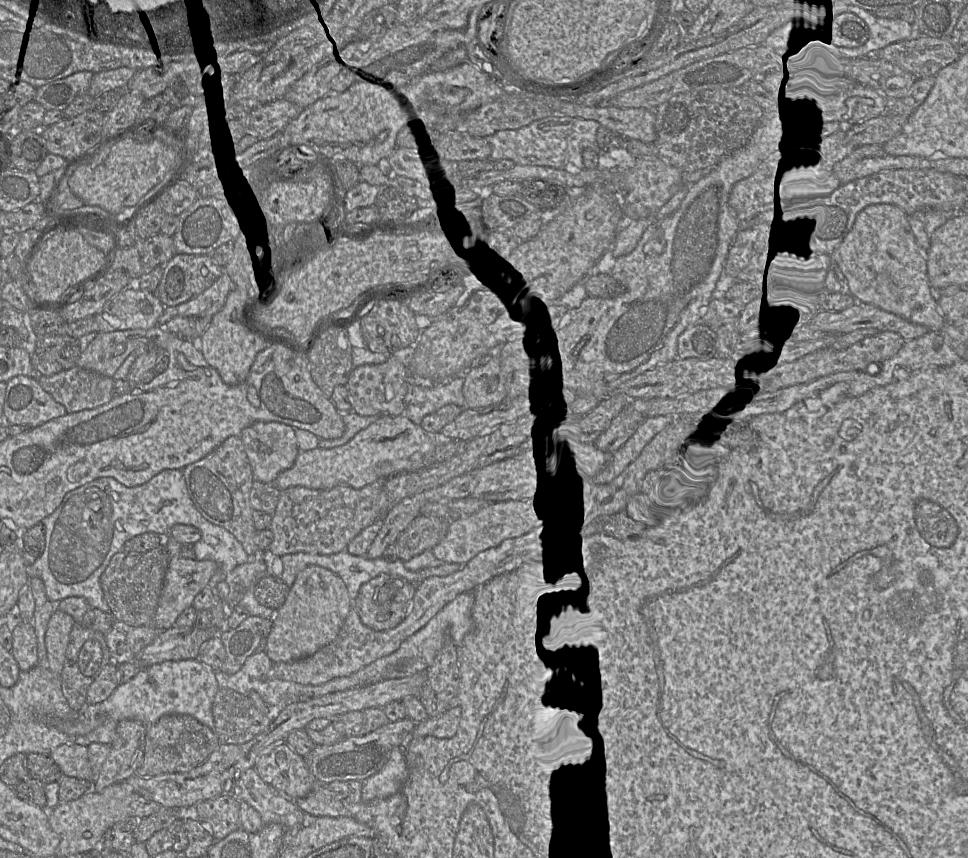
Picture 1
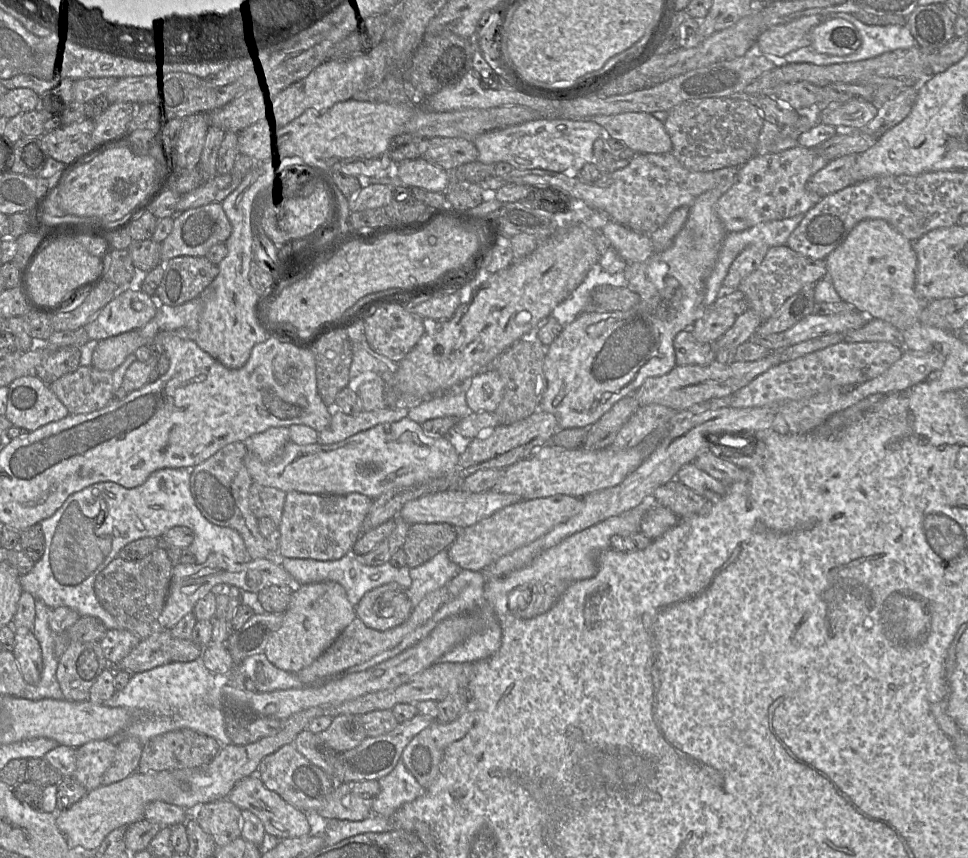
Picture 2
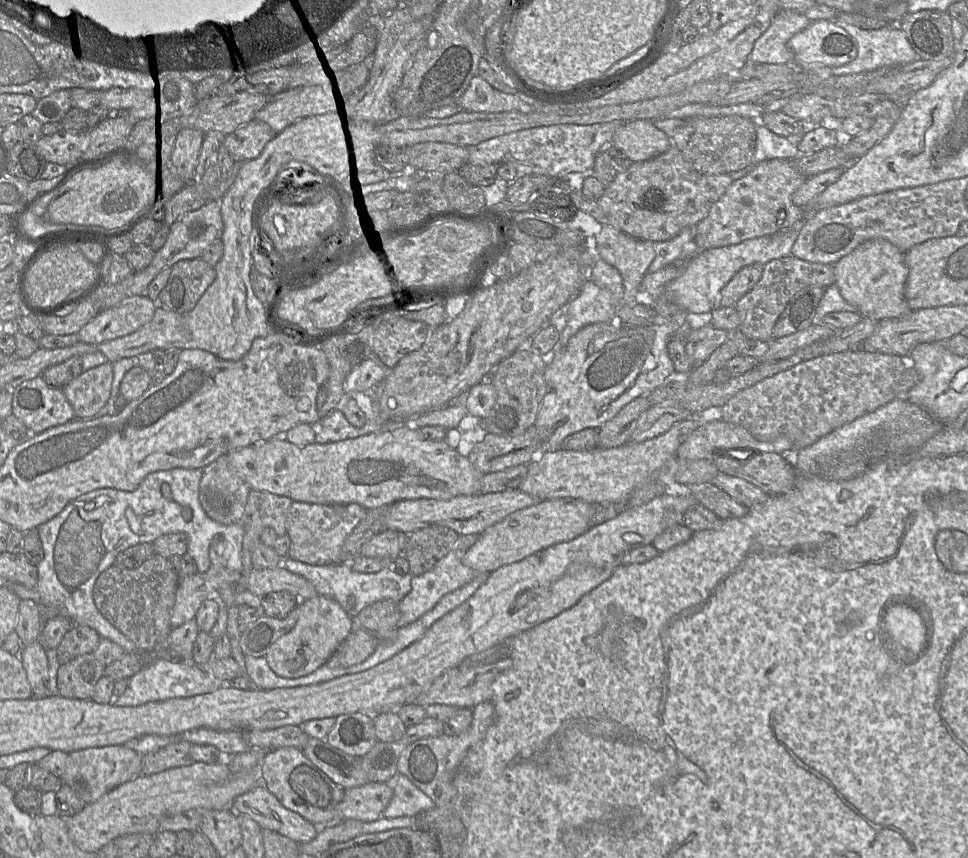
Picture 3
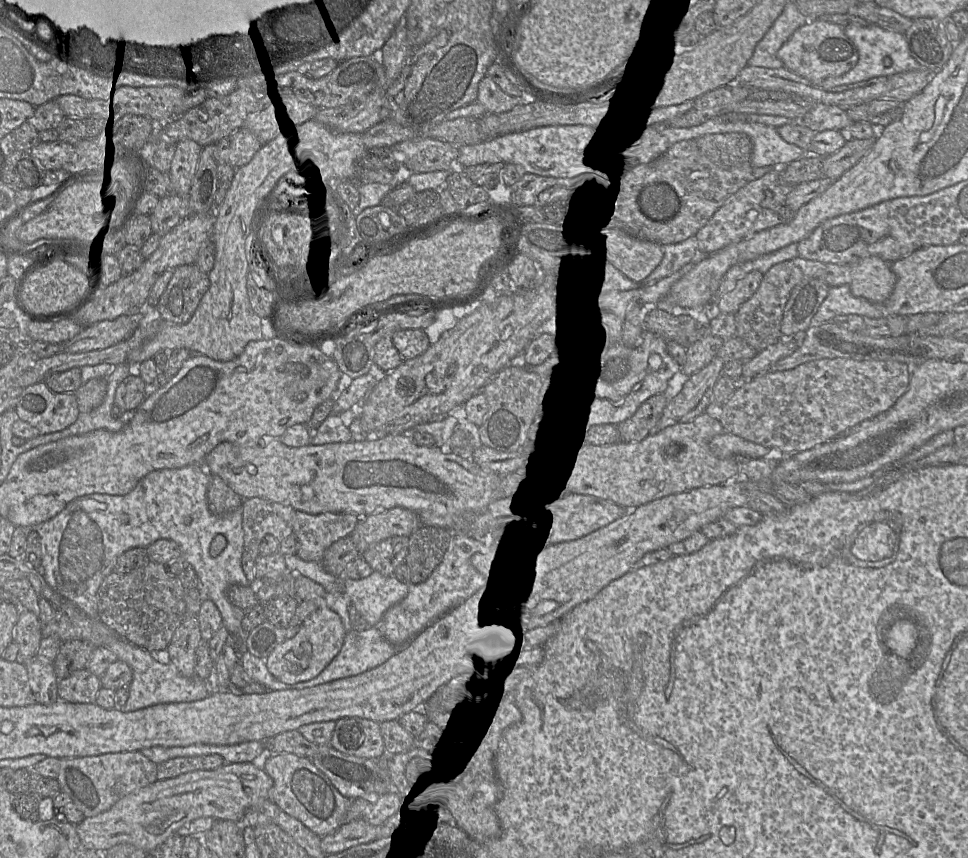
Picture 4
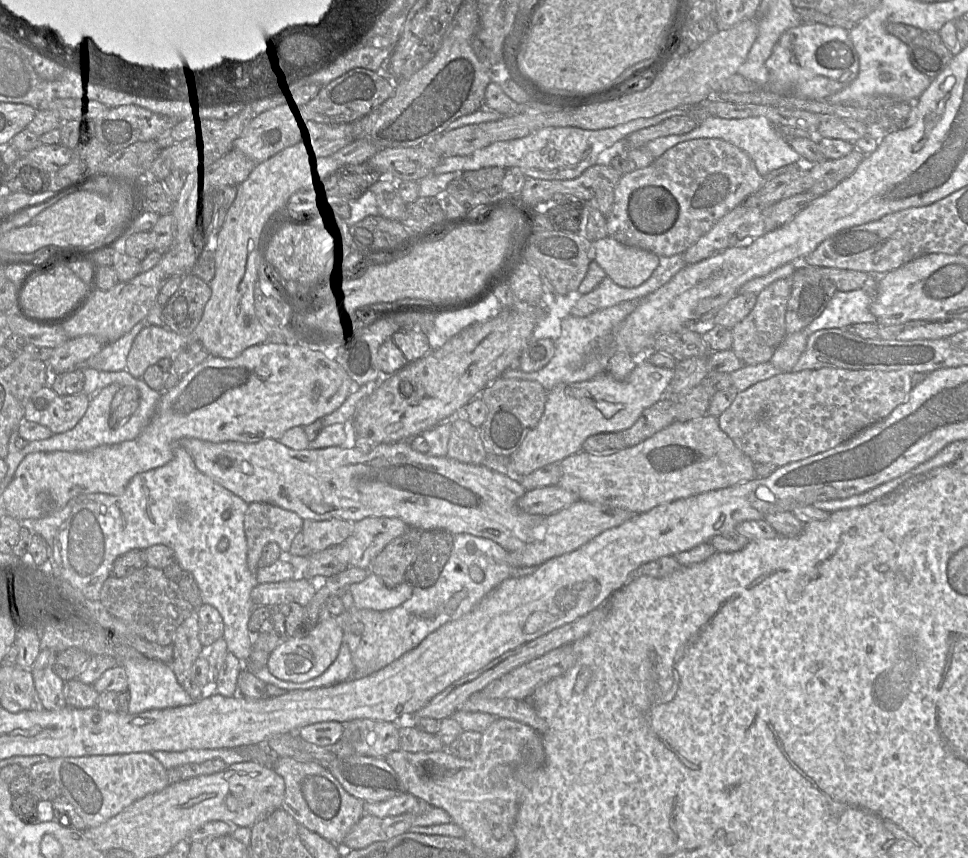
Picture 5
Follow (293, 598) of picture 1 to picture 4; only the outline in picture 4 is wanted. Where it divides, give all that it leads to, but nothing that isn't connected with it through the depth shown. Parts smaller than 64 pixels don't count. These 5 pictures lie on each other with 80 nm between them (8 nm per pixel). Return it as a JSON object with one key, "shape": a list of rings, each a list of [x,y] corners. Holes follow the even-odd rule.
{"shape":[[[319,607],[306,618],[293,637],[272,650],[265,659],[267,668],[273,676],[286,684],[311,680],[336,657],[346,634],[340,616],[330,607]]]}

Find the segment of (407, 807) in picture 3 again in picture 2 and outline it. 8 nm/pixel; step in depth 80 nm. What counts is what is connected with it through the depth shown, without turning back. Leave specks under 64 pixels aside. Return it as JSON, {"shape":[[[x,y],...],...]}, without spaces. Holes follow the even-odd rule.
{"shape":[[[400,761],[378,783],[380,792],[373,801],[372,814],[387,819],[404,804],[419,797],[424,790]]]}

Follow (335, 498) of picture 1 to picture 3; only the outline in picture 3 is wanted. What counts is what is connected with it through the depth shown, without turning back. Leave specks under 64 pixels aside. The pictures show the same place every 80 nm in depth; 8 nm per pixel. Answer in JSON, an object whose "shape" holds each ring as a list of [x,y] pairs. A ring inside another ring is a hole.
{"shape":[[[292,501],[286,519],[286,534],[291,539],[287,557],[312,565],[341,563],[343,543],[366,511],[357,503],[312,504]]]}

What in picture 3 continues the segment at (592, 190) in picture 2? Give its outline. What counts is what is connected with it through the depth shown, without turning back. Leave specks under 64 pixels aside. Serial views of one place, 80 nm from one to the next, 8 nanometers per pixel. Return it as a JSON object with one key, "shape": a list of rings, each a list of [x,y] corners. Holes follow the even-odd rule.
{"shape":[[[673,145],[666,152],[650,160],[633,162],[626,171],[617,173],[613,182],[597,200],[586,197],[582,192],[583,181],[589,175],[591,171],[552,177],[539,192],[564,192],[571,197],[578,210],[588,213],[602,225],[610,225],[633,238],[652,242],[670,240],[685,227],[695,227],[708,215],[711,206],[734,181],[730,173],[705,174],[698,171]]]}

